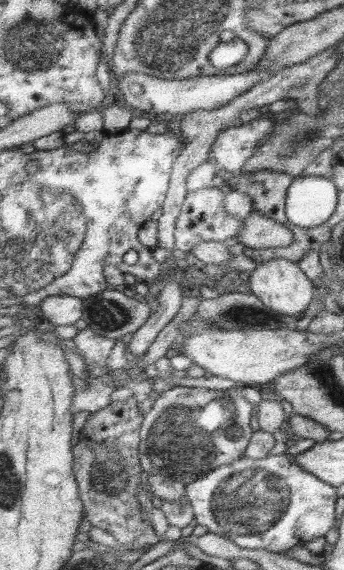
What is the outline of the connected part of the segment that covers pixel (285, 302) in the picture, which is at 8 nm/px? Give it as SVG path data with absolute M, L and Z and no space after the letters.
M276 258L266 263L256 264L257 267L242 277L249 284L250 293L257 296L265 308L278 312L281 316L296 316L304 312L312 300L311 280L300 270L296 263L288 259Z

